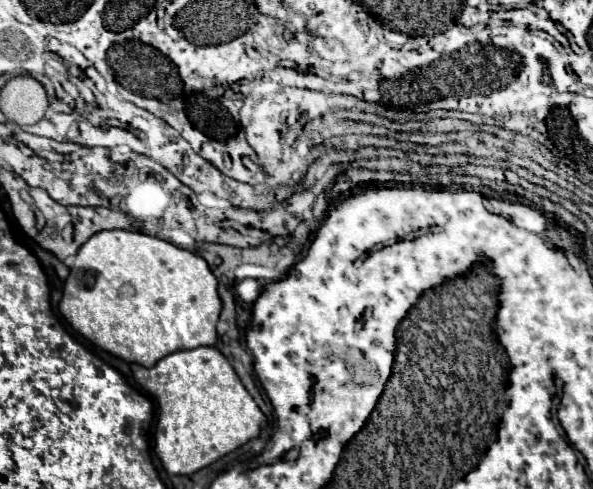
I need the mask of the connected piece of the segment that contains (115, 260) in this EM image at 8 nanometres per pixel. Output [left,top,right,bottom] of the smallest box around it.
[59,230,221,368]

